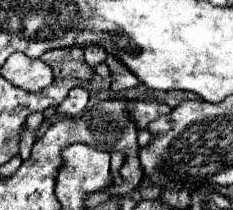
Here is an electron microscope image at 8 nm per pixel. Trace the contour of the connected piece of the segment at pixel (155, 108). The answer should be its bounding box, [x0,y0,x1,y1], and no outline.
[130,101,172,129]

